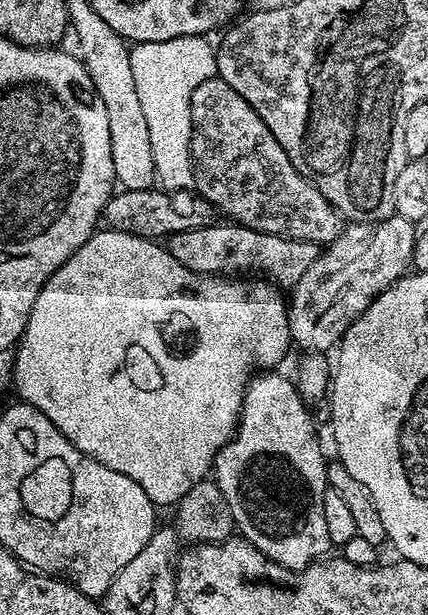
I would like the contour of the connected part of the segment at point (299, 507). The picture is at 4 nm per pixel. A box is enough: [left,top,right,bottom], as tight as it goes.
[213,373,332,571]

